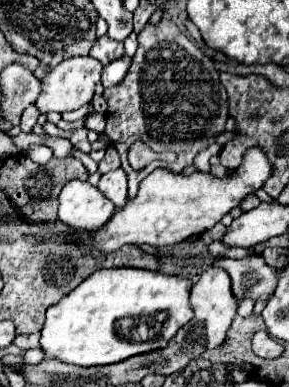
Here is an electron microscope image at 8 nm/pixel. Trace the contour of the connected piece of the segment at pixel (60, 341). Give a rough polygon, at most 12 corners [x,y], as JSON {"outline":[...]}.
{"outline":[[99,269],[47,309],[41,347],[79,367],[159,351],[191,277]]}

